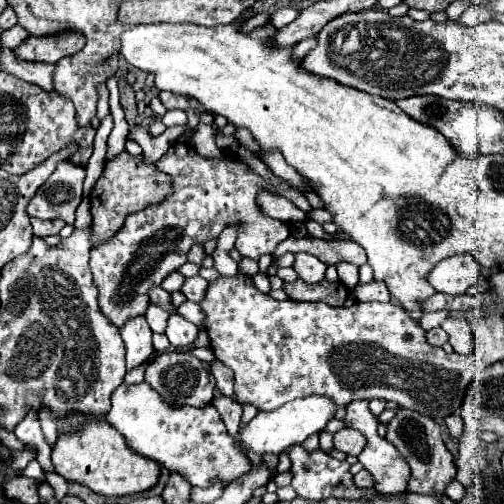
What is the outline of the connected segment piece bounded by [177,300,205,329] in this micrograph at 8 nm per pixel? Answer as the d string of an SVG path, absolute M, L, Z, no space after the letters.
M187 300L178 307L177 312L186 320L197 325L200 329L204 329L205 315L201 311L198 303Z

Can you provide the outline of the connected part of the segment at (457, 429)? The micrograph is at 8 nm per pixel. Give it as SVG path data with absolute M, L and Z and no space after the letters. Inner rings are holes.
M452 414L450 418L446 418L446 426L448 426L450 434L452 434L454 438L458 438L458 436L462 434L462 430L464 430L464 420L462 420L460 414Z

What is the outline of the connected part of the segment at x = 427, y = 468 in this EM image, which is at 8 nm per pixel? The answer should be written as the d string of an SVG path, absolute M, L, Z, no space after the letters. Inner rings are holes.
M398 408L396 416L388 422L386 440L396 446L396 450L402 454L402 458L412 468L412 478L406 488L408 492L422 492L422 494L440 496L440 492L444 492L444 486L456 476L454 458L440 436L440 424L434 422L430 416L424 416L414 410Z

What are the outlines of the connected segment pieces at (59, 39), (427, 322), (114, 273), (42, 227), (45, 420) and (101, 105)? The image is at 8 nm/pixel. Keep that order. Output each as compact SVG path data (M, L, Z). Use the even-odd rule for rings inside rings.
M68 32L68 34L56 34L52 38L36 38L30 36L26 38L18 48L12 52L20 60L28 62L58 62L64 56L76 54L84 46L84 38L78 32Z
M440 310L440 312L428 312L428 314L424 314L422 316L422 322L420 322L420 326L424 328L424 330L430 330L430 328L434 328L434 326L440 326L442 324L442 320L444 318L448 318L448 310Z
M174 142L158 160L158 168L172 176L174 194L160 206L150 206L130 214L122 230L90 254L90 270L100 292L100 310L116 328L122 328L130 318L146 314L150 298L136 298L136 294L148 294L148 290L162 284L170 272L178 270L178 266L186 262L186 252L192 244L216 238L226 226L240 226L234 248L242 256L258 260L262 254L272 254L274 248L290 234L290 226L286 222L272 220L258 210L256 192L262 186L272 190L272 186L258 174L250 172L250 168L238 158L220 162L208 160L184 142Z
M30 218L30 224L32 224L36 236L50 236L50 234L58 234L60 228L66 222L62 222L62 220L38 220L38 218Z
M42 406L38 417L44 437L52 448L58 439L56 419L52 415L50 409L46 406Z
M102 84L100 86L100 90L98 90L98 94L100 94L100 100L98 100L98 120L102 120L102 118L106 118L106 116L110 116L110 106L108 106L108 90L106 90L106 86Z

